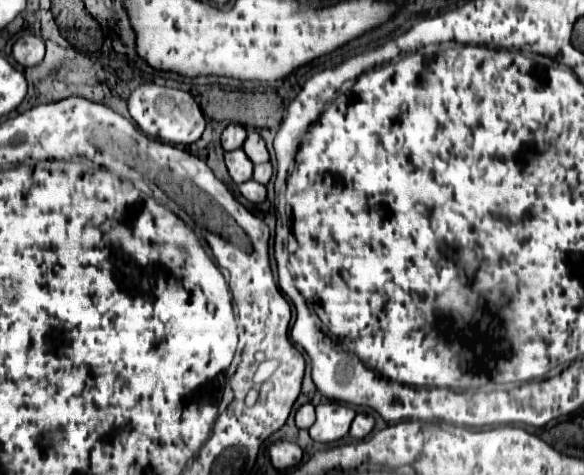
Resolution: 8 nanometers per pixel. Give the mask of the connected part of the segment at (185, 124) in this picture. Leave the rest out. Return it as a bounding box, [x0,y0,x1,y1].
[128,83,206,145]

